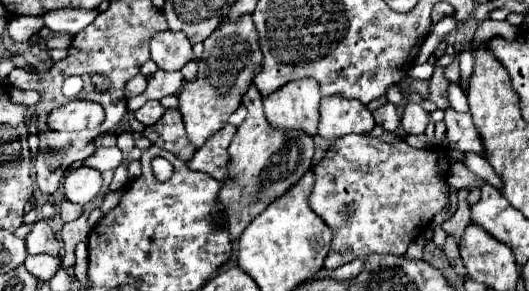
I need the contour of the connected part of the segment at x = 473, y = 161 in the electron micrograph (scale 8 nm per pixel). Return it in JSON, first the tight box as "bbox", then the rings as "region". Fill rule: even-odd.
{"bbox":[464,152,502,188],"region":[[[470,152],[470,154],[464,154],[464,164],[466,164],[466,168],[474,174],[474,176],[478,176],[478,178],[482,178],[482,180],[486,180],[488,184],[492,184],[494,188],[502,188],[502,182],[500,182],[500,178],[496,176],[496,172],[494,172],[494,168],[484,160],[484,156],[480,156],[480,154],[474,154],[474,152]]]}

